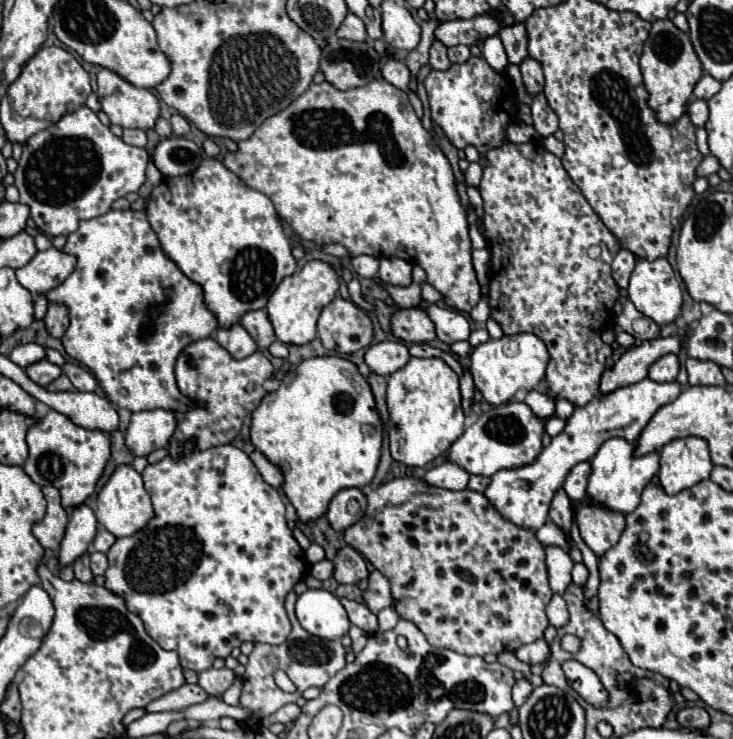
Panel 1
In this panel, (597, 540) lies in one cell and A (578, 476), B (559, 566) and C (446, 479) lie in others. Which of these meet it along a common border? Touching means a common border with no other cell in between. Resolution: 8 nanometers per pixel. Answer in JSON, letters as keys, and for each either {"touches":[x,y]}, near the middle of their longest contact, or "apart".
{"A":{"touches":[579,505]},"B":"apart","C":"apart"}

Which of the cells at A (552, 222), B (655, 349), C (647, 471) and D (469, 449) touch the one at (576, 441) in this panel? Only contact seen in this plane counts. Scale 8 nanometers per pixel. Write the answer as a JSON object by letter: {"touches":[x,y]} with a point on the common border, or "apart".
{"A":{"touches":[588,402]},"B":{"touches":[623,386]},"C":{"touches":[611,438]},"D":{"touches":[517,466]}}

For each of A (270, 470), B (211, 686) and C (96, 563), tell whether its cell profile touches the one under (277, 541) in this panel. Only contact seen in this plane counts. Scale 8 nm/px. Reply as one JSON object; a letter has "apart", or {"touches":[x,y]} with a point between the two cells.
{"A":{"touches":[261,475]},"B":{"touches":[205,669]},"C":{"touches":[108,564]}}

